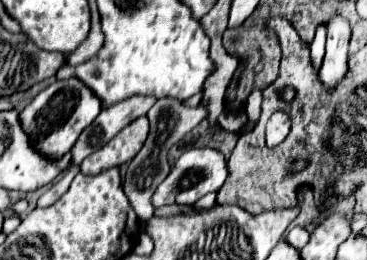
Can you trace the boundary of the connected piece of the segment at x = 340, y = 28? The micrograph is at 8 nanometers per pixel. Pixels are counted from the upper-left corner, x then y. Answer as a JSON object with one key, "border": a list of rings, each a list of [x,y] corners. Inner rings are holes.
{"border":[[[332,16],[326,24],[328,40],[326,40],[326,54],[320,68],[320,80],[326,88],[334,88],[346,74],[346,60],[348,60],[348,42],[350,42],[350,26],[346,18]]]}

